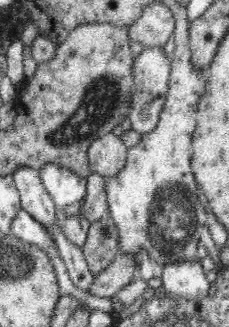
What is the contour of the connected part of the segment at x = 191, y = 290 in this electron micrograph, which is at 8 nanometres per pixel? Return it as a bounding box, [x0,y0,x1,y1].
[163,261,208,298]

